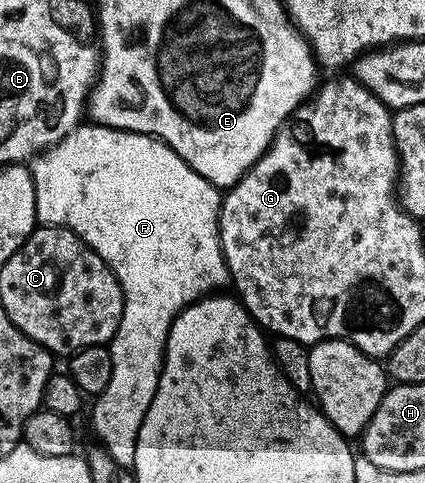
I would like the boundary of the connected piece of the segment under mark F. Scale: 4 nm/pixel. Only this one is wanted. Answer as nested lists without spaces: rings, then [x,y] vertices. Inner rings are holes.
[[[95,123],[77,125],[58,144],[31,158],[30,168],[36,188],[37,222],[74,231],[112,268],[124,292],[122,319],[110,342],[114,375],[110,387],[95,398],[92,429],[111,457],[131,467],[142,419],[146,419],[154,391],[158,391],[164,348],[174,319],[188,305],[223,290],[220,288],[230,281],[220,246],[221,190],[202,179],[165,141]]]

